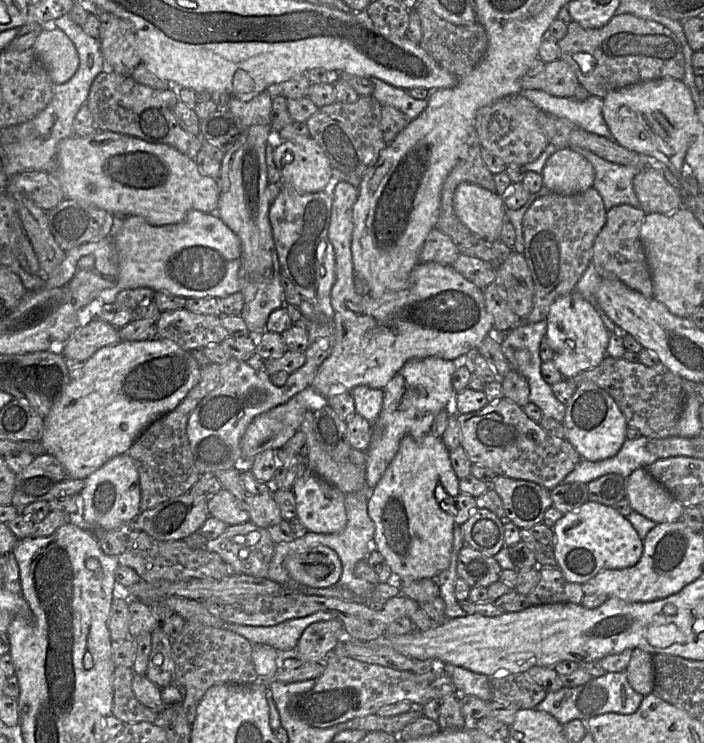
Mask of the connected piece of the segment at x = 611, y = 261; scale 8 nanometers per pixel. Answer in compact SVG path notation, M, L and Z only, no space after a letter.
M619 205L608 210L606 223L594 241L591 262L601 278L618 279L644 297L653 298L651 274L640 240L640 228L645 216L642 209L630 205Z

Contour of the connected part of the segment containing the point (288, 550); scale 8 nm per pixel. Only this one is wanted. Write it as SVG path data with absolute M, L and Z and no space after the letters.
M364 493L345 494L345 507L347 513L347 524L341 533L320 534L307 532L303 537L296 538L291 542L279 543L274 546L274 553L270 562L266 578L275 581L285 587L285 576L287 571L284 567L284 560L289 555L302 552L309 547L324 545L333 549L339 556L342 563L342 574L336 585L349 589L357 595L370 594L376 584L371 584L354 574L357 562L364 560L374 548L375 524L368 515L368 500Z

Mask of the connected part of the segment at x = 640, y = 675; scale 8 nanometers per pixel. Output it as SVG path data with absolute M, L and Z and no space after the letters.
M639 648L633 649L630 662L625 672L629 684L636 692L642 696L647 696L653 692L653 655Z

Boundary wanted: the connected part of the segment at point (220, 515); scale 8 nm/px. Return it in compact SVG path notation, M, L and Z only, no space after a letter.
M222 488L209 496L207 501L209 515L230 525L249 522L249 513L244 510L239 501L227 490Z

